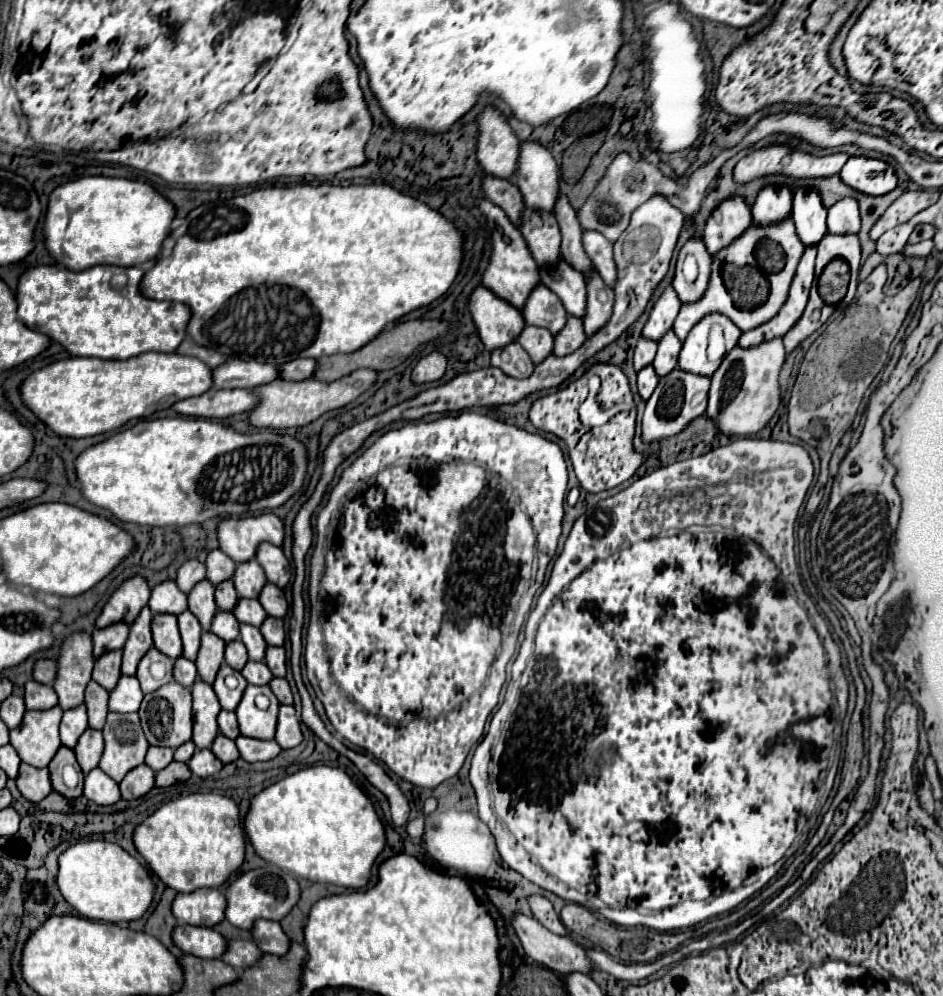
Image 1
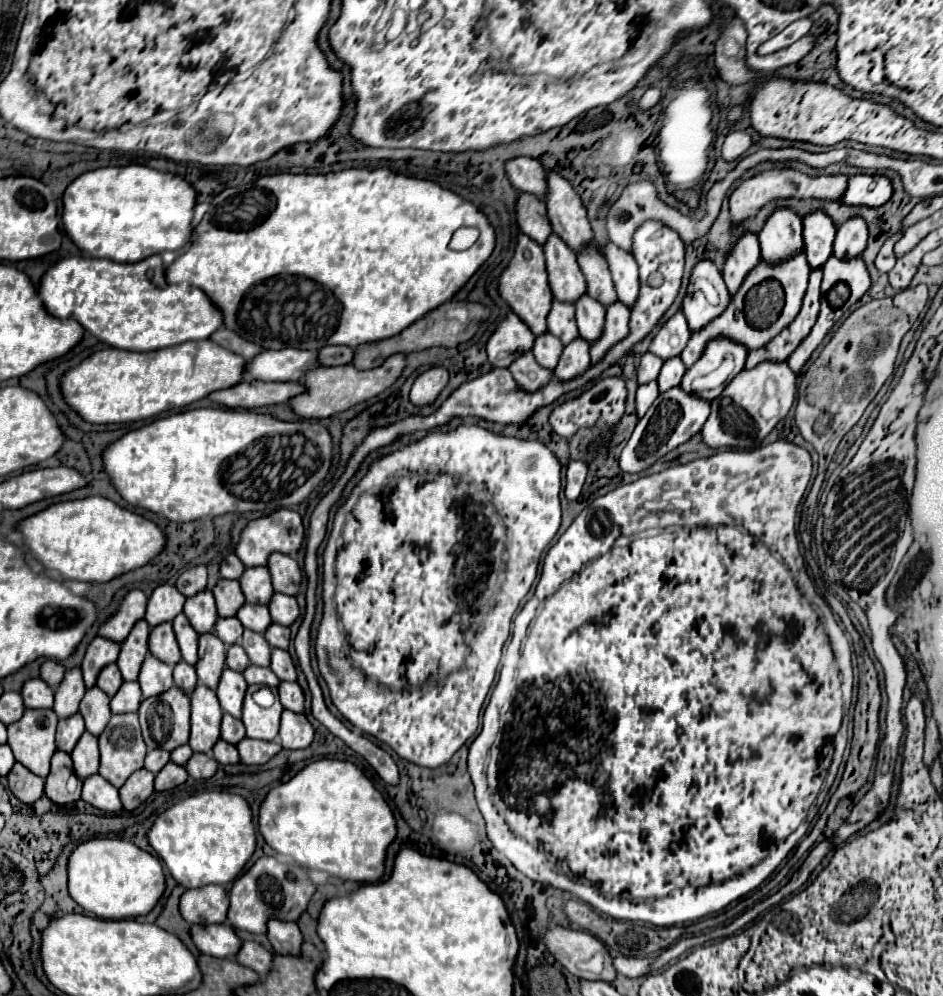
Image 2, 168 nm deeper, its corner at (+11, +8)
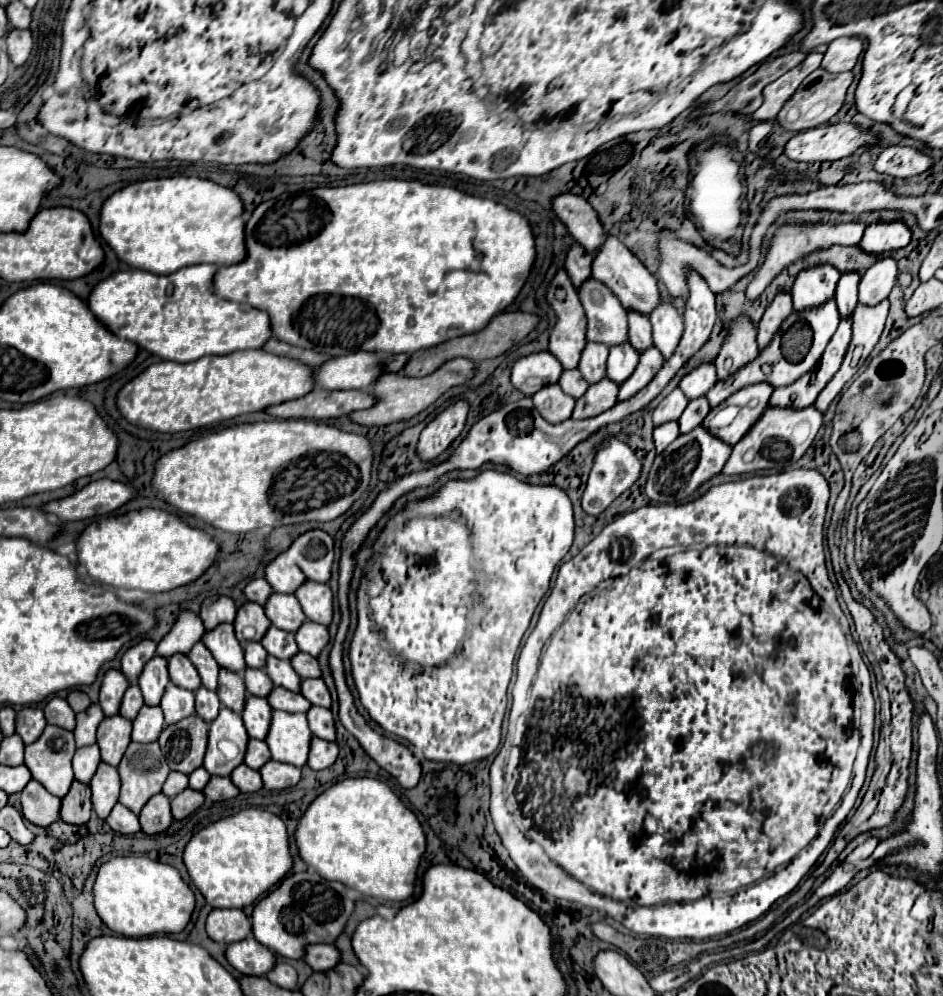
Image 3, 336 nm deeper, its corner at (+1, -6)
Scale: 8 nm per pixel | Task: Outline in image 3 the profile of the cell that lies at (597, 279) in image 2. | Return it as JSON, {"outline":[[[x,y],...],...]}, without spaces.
{"outline":[[[628,311],[628,341],[638,349],[646,349],[652,345],[652,333],[650,333],[650,321],[646,315],[640,315],[640,311]]]}

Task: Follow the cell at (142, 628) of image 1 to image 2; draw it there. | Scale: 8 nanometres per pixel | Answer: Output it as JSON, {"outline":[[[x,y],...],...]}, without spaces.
{"outline":[[[138,621],[130,637],[122,643],[118,667],[122,671],[124,681],[138,681],[140,667],[148,655],[148,635],[150,635],[150,625],[146,625],[146,621]]]}

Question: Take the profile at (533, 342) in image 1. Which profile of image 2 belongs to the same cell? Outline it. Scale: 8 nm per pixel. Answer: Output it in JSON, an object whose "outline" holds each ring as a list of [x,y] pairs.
{"outline":[[[546,333],[546,337],[536,337],[536,343],[534,343],[534,357],[536,361],[546,367],[546,369],[554,369],[558,365],[558,359],[560,359],[560,353],[562,353],[564,345],[558,341],[558,337]]]}

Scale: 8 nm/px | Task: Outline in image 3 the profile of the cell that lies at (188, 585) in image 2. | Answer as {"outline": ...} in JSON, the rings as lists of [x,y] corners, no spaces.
{"outline":[[[212,595],[200,605],[200,617],[206,629],[216,627],[218,623],[232,623],[236,617],[236,605],[230,597]]]}

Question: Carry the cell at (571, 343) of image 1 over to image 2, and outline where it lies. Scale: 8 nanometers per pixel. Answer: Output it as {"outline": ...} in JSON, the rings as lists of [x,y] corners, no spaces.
{"outline":[[[578,337],[578,341],[572,341],[570,345],[564,347],[562,361],[554,369],[554,375],[558,377],[558,381],[570,381],[582,375],[590,367],[592,367],[590,345],[582,337]]]}

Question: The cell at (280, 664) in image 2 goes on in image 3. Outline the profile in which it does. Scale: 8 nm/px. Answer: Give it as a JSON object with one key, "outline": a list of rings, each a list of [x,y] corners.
{"outline":[[[302,679],[300,693],[312,703],[320,707],[330,707],[330,693],[322,679]]]}

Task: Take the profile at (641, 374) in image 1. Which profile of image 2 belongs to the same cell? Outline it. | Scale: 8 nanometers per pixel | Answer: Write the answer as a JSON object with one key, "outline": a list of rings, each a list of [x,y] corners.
{"outline":[[[642,385],[638,387],[638,393],[636,393],[636,409],[638,409],[638,417],[644,417],[646,411],[652,407],[652,403],[656,401],[658,397],[658,385]]]}

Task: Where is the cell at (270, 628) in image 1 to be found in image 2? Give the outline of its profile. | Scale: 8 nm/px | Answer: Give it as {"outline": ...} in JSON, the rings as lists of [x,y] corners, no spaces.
{"outline":[[[272,623],[270,625],[270,631],[264,633],[266,641],[272,645],[272,647],[278,647],[278,649],[288,649],[290,647],[290,629],[288,627],[282,627],[278,623]]]}

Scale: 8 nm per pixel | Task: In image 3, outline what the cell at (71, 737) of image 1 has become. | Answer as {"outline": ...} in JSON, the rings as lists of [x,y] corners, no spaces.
{"outline":[[[88,745],[88,747],[78,747],[76,755],[72,759],[72,767],[74,767],[74,775],[78,781],[82,783],[90,783],[96,767],[100,763],[100,751],[98,745]]]}

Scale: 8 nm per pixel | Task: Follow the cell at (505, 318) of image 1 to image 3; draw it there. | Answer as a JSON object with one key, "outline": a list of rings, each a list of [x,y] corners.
{"outline":[[[538,351],[520,357],[512,365],[510,381],[524,395],[534,395],[540,387],[556,383],[562,373],[562,365],[550,351]]]}

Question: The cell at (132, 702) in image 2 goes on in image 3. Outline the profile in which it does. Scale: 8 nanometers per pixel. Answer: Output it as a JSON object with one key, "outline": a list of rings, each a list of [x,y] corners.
{"outline":[[[144,705],[140,709],[140,715],[136,715],[136,719],[132,721],[132,739],[138,743],[150,743],[158,739],[162,729],[164,729],[164,717],[160,707]]]}

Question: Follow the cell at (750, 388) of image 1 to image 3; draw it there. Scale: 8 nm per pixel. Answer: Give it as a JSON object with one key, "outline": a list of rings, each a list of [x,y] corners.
{"outline":[[[768,405],[764,409],[764,415],[760,415],[760,421],[756,421],[748,429],[748,435],[744,435],[744,439],[732,445],[732,455],[724,465],[724,473],[738,475],[738,473],[750,473],[760,469],[784,471],[804,455],[804,451],[812,445],[820,427],[822,427],[822,413],[816,411],[814,405],[804,409]]]}

